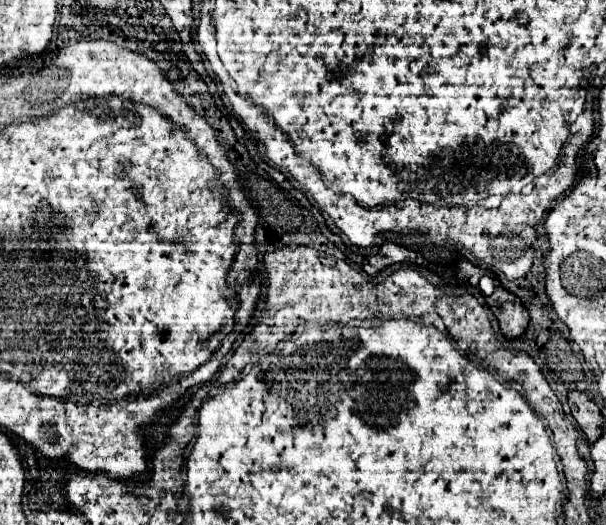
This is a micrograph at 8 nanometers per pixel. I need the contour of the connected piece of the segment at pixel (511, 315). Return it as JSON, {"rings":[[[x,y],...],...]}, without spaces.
{"rings":[[[508,294],[508,310],[492,310],[492,314],[498,318],[502,334],[510,340],[520,336],[530,320],[524,304],[514,294]]]}

